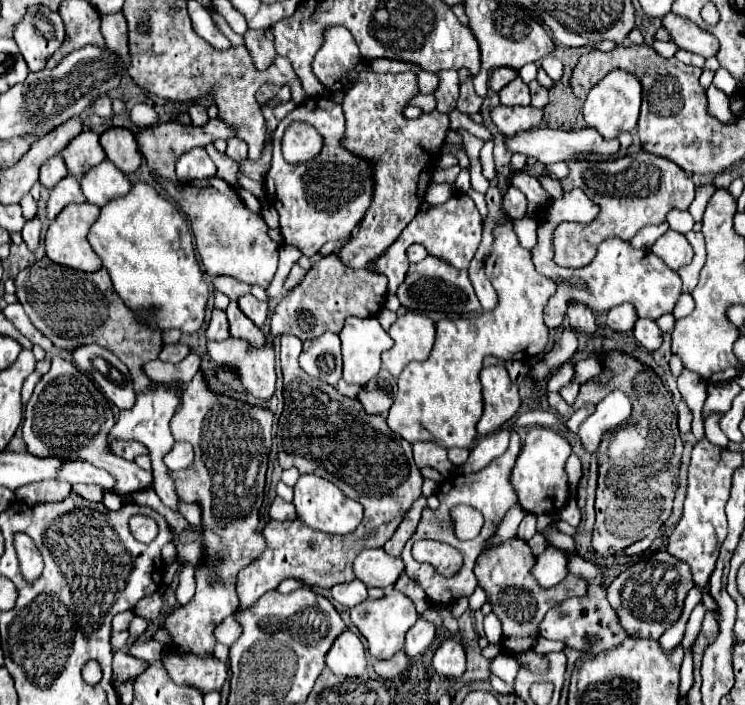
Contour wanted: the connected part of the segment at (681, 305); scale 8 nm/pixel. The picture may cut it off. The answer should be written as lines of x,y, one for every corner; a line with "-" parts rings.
682,294
680,300
678,300
678,306
674,306
674,312
672,312
672,314
674,314
676,320
680,320
680,318
688,316
692,310
694,310
694,300
692,300
692,296
690,296
690,294

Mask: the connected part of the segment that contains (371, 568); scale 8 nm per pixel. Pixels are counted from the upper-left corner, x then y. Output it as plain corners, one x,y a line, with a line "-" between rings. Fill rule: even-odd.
382,548
362,550
354,560
354,574
366,584
376,588
392,586
404,570
402,558
388,556

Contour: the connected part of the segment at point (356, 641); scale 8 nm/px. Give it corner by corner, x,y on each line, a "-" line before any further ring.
346,630
336,640
326,654
326,666
338,676
362,676
366,674
366,656
360,638

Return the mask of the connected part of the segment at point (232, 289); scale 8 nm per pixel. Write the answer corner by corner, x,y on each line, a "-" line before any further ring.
218,276
218,278
212,280
212,284
214,284
214,288
218,292
226,294
230,300
238,300
240,296
244,296
244,294
250,292
248,284
242,284
236,278
228,278
228,276

